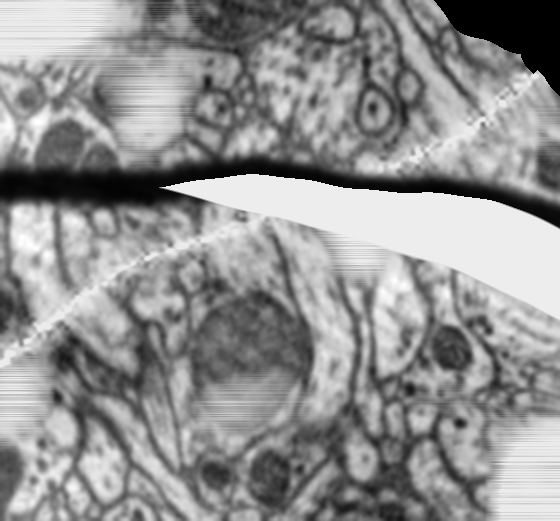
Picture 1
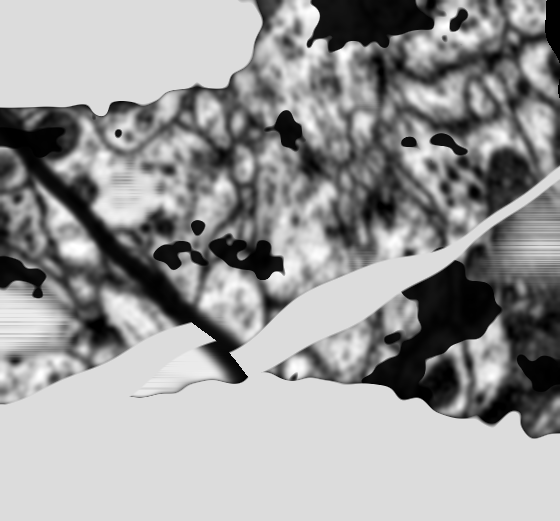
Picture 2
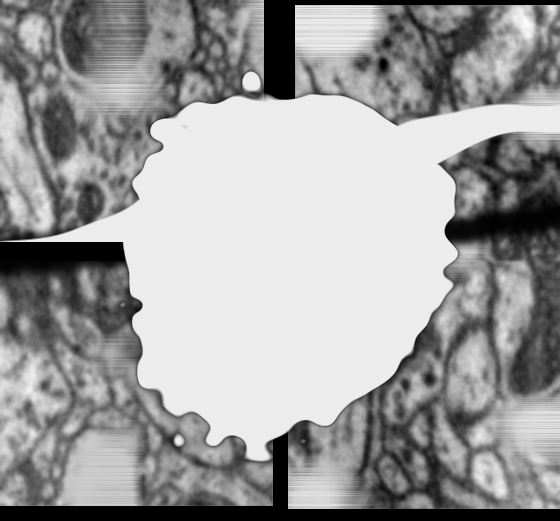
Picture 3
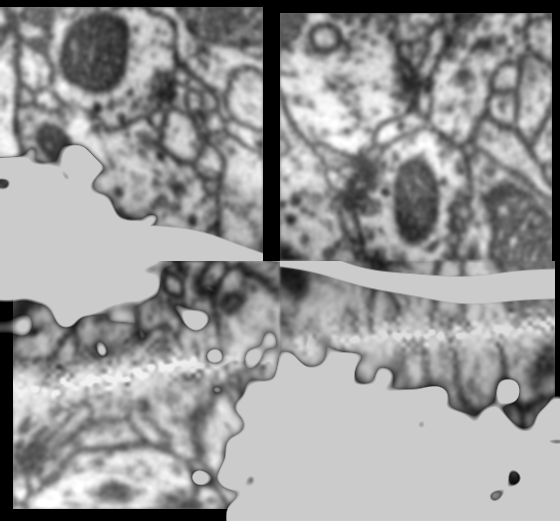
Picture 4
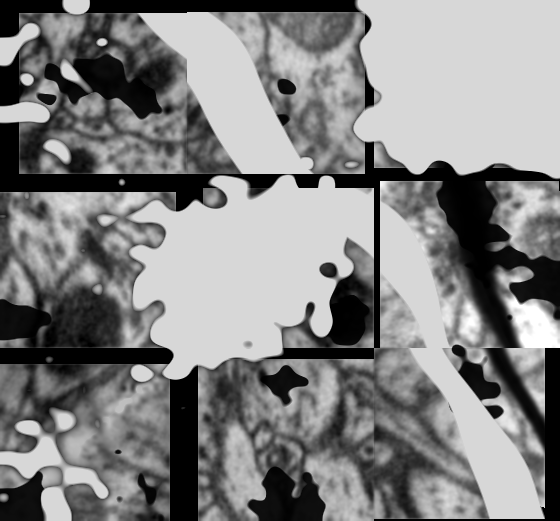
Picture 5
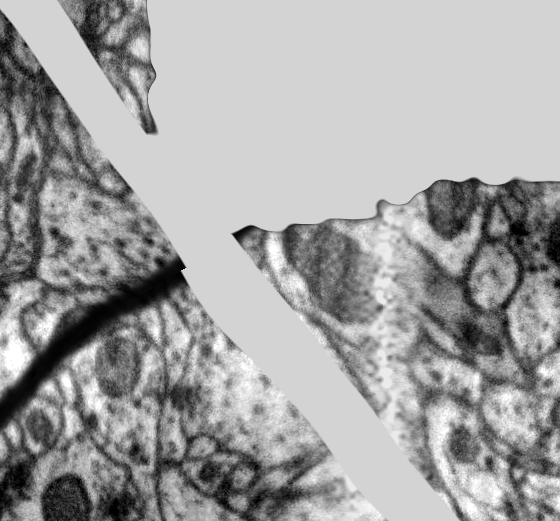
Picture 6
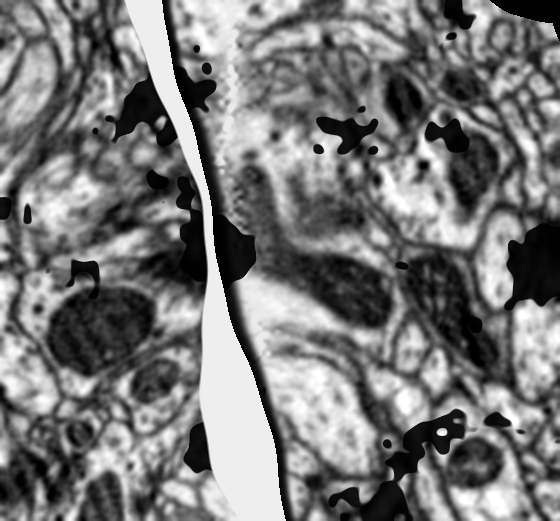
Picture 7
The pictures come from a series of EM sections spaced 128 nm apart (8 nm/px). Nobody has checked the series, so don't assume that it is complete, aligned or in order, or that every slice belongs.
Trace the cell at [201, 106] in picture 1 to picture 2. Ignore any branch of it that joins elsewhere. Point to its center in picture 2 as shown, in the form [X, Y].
[211, 119]

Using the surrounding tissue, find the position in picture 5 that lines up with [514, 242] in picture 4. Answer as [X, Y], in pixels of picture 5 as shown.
[537, 246]

